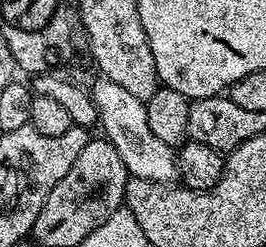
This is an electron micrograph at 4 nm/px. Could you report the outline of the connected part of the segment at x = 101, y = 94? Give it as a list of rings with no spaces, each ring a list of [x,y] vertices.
[[[98,77],[89,83],[93,101],[99,110],[99,123],[102,134],[117,149],[117,154],[125,165],[128,176],[145,177],[145,181],[174,184],[179,179],[179,160],[176,148],[165,145],[153,134],[147,124],[147,104],[144,100],[133,97],[129,89],[117,85],[117,81]]]

